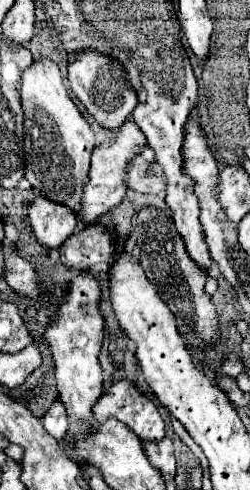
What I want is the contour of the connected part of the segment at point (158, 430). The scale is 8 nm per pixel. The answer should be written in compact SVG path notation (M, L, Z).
M119 380L103 392L103 398L93 406L93 414L99 422L115 416L143 440L161 440L165 436L165 422L155 402L143 396L129 380Z

